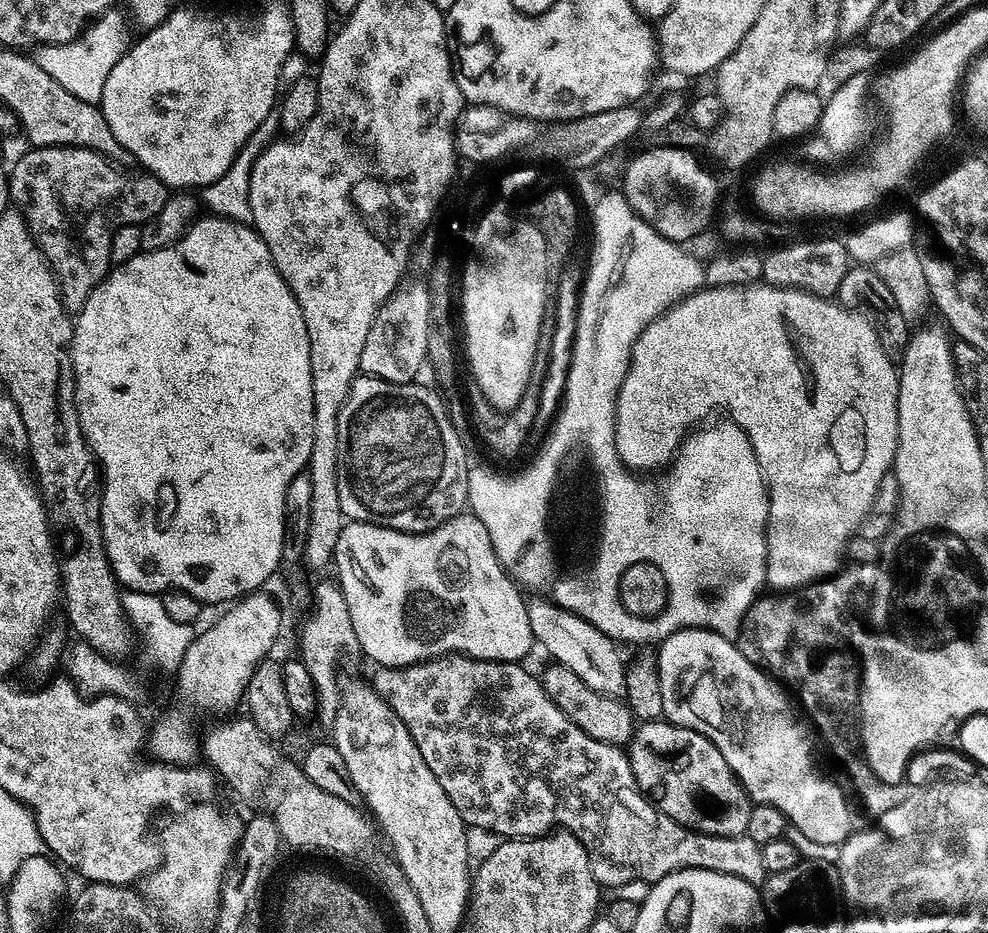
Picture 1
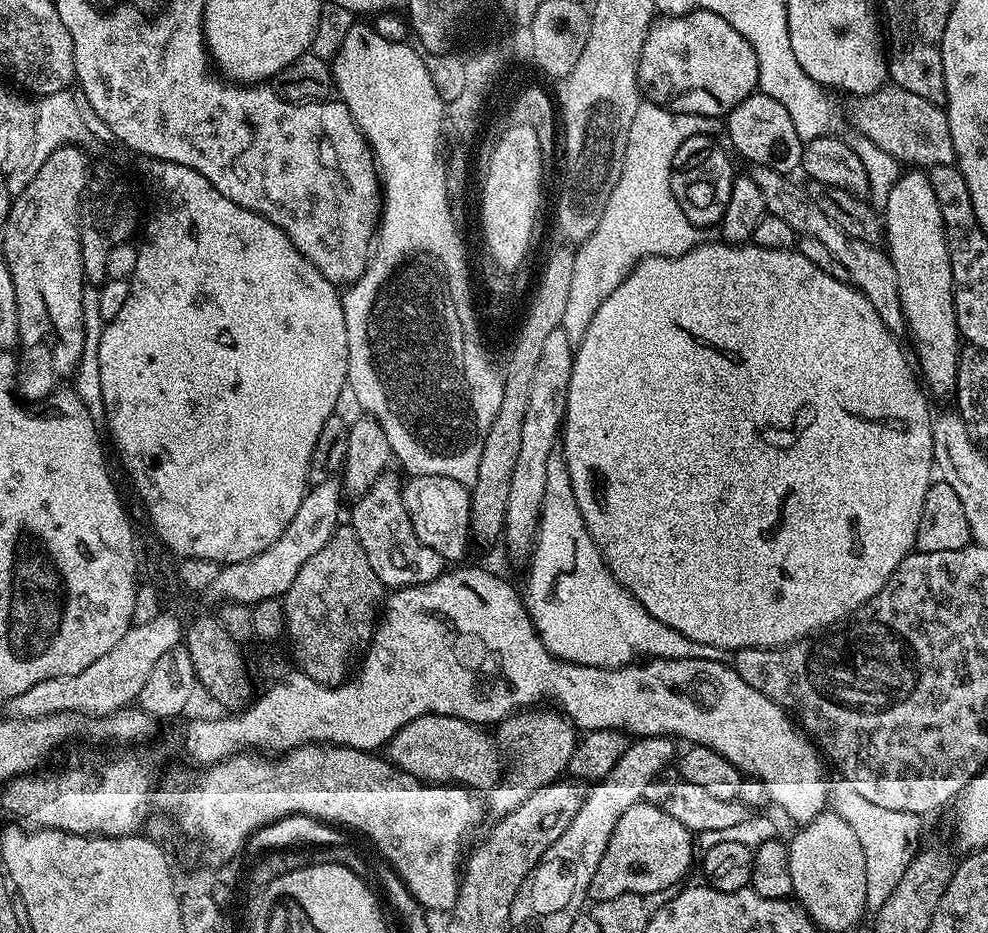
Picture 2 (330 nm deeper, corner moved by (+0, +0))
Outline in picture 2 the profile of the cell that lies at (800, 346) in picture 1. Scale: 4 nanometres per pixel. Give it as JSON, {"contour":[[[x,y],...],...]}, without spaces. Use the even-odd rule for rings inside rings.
{"contour":[[[713,242],[700,244],[681,256],[648,256],[644,260],[639,260],[628,273],[627,278],[620,283],[618,290],[614,290],[614,294],[610,294],[610,298],[606,298],[606,302],[598,306],[598,314],[594,314],[594,322],[590,322],[586,334],[581,338],[580,343],[575,345],[562,425],[562,455],[566,462],[566,470],[570,474],[570,486],[574,490],[576,505],[582,514],[582,520],[586,522],[586,530],[596,539],[596,545],[600,547],[604,561],[616,576],[618,583],[649,614],[658,618],[658,622],[678,630],[678,634],[696,642],[729,650],[783,648],[785,644],[793,644],[804,636],[811,636],[827,628],[829,624],[837,624],[851,612],[870,602],[874,594],[878,594],[888,585],[894,570],[898,570],[900,563],[916,548],[918,522],[922,518],[922,502],[926,502],[926,490],[934,479],[932,462],[934,412],[933,409],[928,409],[929,397],[910,360],[908,365],[908,360],[900,349],[900,343],[894,333],[886,330],[886,322],[878,318],[878,310],[870,306],[870,302],[860,293],[859,288],[838,278],[830,278],[830,274],[818,270],[818,266],[814,266],[814,262],[810,262],[810,258],[806,258],[798,250],[766,250],[751,242],[746,244]]]}

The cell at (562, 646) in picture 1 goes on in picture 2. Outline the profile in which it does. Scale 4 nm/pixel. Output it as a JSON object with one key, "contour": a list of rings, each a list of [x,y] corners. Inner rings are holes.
{"contour":[[[413,475],[403,481],[400,489],[406,514],[414,526],[414,534],[430,550],[434,550],[446,562],[460,562],[468,552],[472,527],[472,494],[469,485],[452,478]]]}

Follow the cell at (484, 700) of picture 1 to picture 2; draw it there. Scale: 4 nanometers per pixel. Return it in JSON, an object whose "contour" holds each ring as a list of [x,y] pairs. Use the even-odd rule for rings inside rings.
{"contour":[[[648,803],[630,806],[630,810],[618,818],[618,826],[614,826],[614,834],[610,834],[610,846],[606,846],[606,854],[602,854],[602,862],[598,862],[598,870],[594,870],[594,878],[588,887],[588,895],[593,901],[618,898],[618,894],[627,892],[667,893],[691,870],[692,859],[698,856],[698,848],[696,852],[692,845],[694,833],[682,826],[678,818],[670,818],[659,803]]]}

